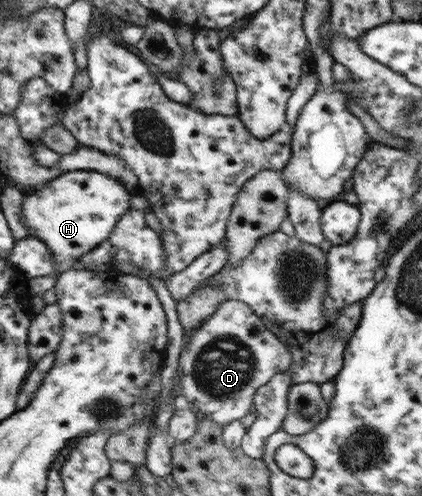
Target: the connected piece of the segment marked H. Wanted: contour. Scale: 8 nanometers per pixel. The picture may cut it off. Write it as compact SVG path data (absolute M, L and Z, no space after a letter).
M70 171L63 173L62 176L52 180L50 184L42 188L26 190L22 220L34 237L49 244L57 260L58 275L61 275L64 270L72 269L78 260L82 261L81 258L85 254L100 247L103 242L108 241L113 236L119 222L132 209L133 194L126 183L114 175L104 174L102 171Z

